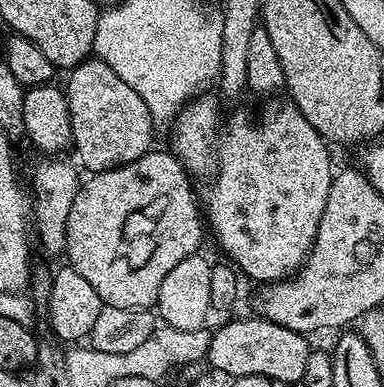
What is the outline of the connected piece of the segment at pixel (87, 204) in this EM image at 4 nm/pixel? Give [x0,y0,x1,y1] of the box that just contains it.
[64,150,203,310]

